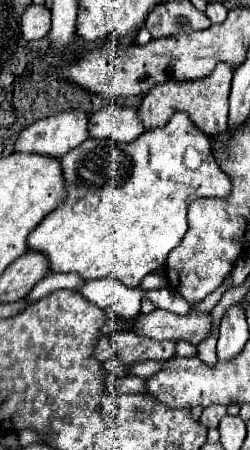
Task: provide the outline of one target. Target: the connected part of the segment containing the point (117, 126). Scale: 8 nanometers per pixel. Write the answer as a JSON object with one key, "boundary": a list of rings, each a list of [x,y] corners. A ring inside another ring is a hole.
{"boundary":[[[111,104],[91,114],[91,120],[89,120],[91,138],[111,138],[117,142],[133,142],[143,132],[145,132],[145,126],[139,120],[137,108],[131,108],[131,106]]]}

